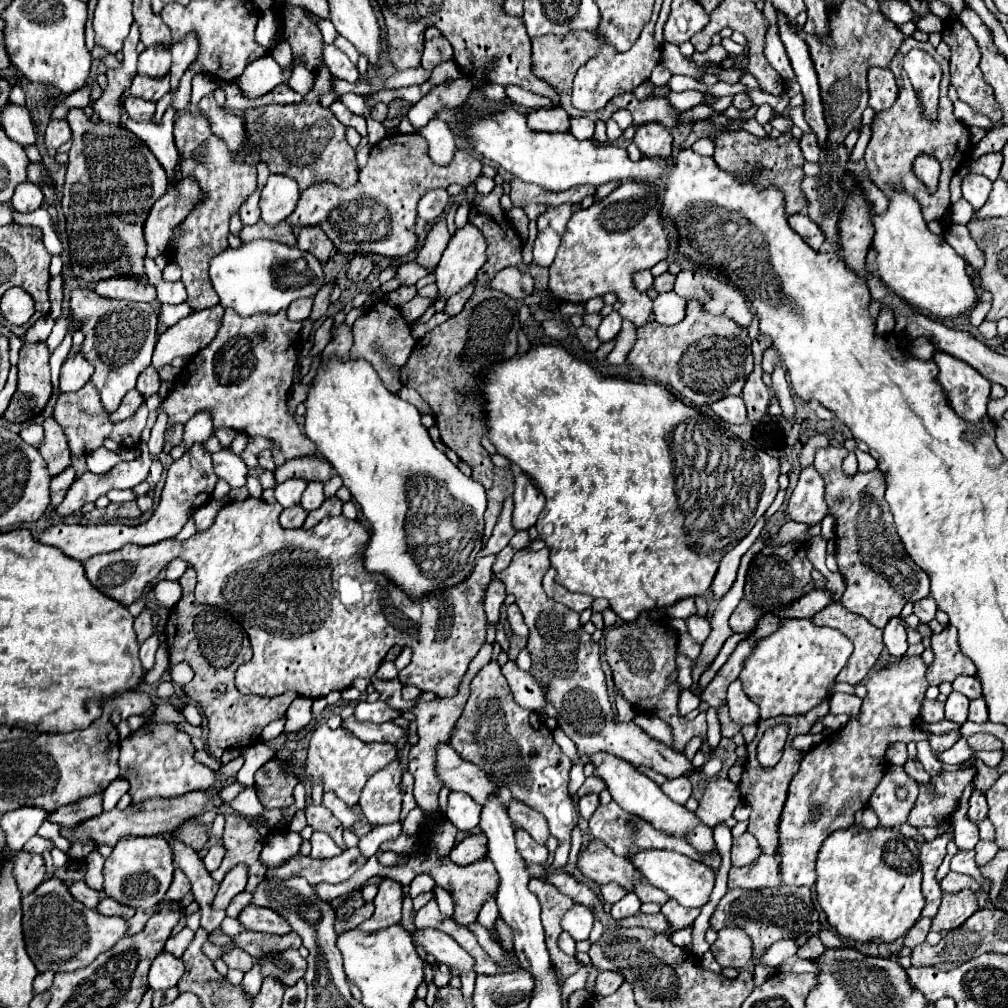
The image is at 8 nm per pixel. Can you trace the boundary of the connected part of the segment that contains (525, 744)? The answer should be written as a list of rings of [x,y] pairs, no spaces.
[[[496,660],[488,662],[470,682],[470,698],[452,730],[450,744],[464,760],[480,766],[496,786],[510,788],[514,800],[520,800],[546,816],[552,836],[560,842],[560,848],[555,851],[552,864],[546,866],[546,872],[564,868],[570,852],[570,830],[580,818],[572,798],[568,796],[570,758],[562,754],[542,716],[538,712],[524,710],[514,702]]]

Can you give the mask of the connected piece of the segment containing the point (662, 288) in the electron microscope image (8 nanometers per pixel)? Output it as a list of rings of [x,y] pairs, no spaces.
[[[668,272],[654,278],[653,287],[658,293],[669,292],[673,290],[675,275]]]

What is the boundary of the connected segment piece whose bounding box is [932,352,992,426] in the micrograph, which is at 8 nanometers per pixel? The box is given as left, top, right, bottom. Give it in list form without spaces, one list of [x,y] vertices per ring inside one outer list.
[[[934,352],[932,360],[938,366],[936,382],[942,386],[950,408],[966,424],[980,424],[988,412],[992,382],[972,366],[944,352]]]

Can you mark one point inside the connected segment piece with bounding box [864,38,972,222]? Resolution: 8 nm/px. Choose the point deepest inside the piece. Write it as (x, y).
(899, 134)

